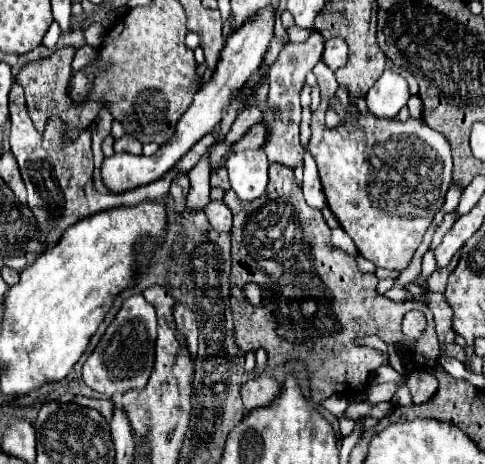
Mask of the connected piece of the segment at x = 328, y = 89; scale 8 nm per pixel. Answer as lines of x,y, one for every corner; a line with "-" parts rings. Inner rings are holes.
322,61
316,63
316,67
314,67
312,73
314,73
316,79
318,79
318,85
320,85
320,93
322,93
322,97
328,97
328,95
334,95
334,93
336,93
338,83
336,83
336,77
334,77
332,69
328,69
326,63
322,63

